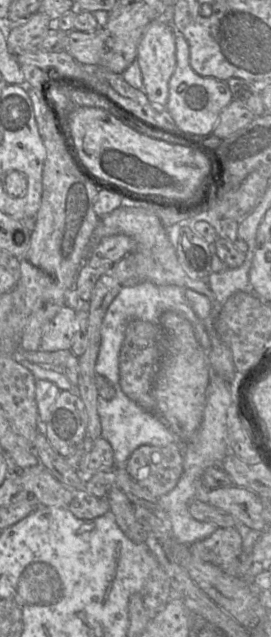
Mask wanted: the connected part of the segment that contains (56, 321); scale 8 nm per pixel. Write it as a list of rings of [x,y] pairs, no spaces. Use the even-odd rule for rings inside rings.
[[[64,305],[47,325],[40,343],[45,352],[70,350],[77,331],[75,309]]]

